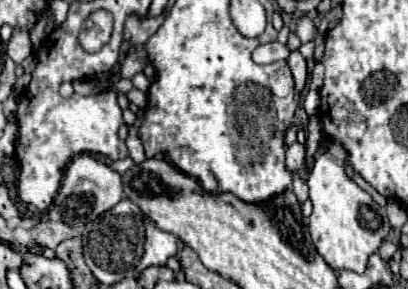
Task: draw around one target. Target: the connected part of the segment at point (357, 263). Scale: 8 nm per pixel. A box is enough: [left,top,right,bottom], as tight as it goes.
[307,153,391,273]

